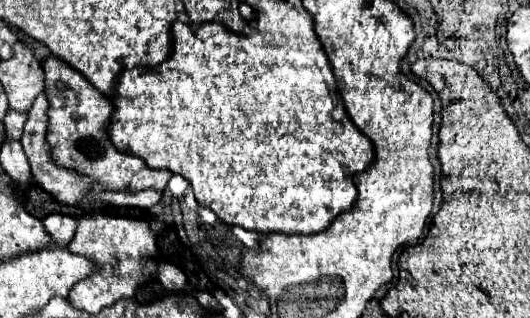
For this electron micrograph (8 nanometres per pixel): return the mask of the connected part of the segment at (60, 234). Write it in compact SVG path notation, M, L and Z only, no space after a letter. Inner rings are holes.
M51 214L45 220L47 232L51 232L51 238L55 238L57 246L67 246L77 230L77 218L69 214Z

